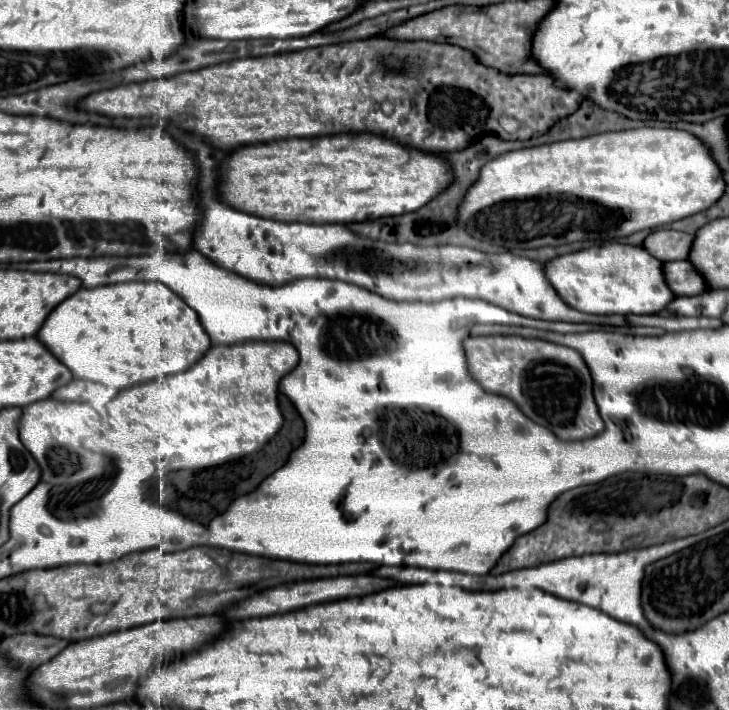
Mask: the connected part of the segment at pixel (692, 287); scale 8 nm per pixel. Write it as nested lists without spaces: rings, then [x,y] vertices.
[[[664,262],[664,280],[676,296],[696,296],[706,290],[702,276],[688,262]]]

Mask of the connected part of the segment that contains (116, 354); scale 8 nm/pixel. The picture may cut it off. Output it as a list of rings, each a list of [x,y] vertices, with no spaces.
[[[124,282],[100,288],[80,288],[72,298],[66,298],[48,314],[48,322],[44,322],[36,338],[68,366],[74,378],[100,382],[116,390],[184,372],[210,348],[210,338],[204,332],[198,314],[162,282]]]

